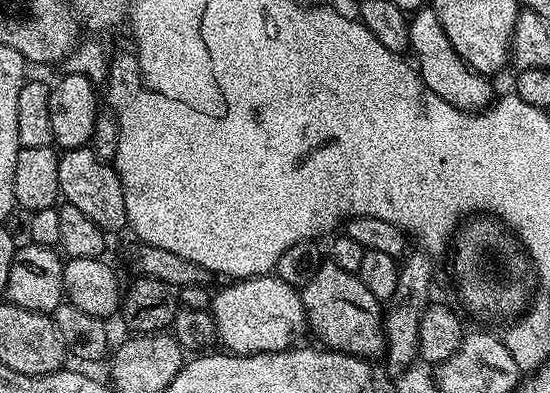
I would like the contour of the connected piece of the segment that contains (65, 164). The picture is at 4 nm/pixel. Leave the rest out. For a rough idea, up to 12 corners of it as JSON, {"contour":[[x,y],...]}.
{"contour":[[92,146],[61,151],[60,198],[106,233],[125,231],[112,162]]}

